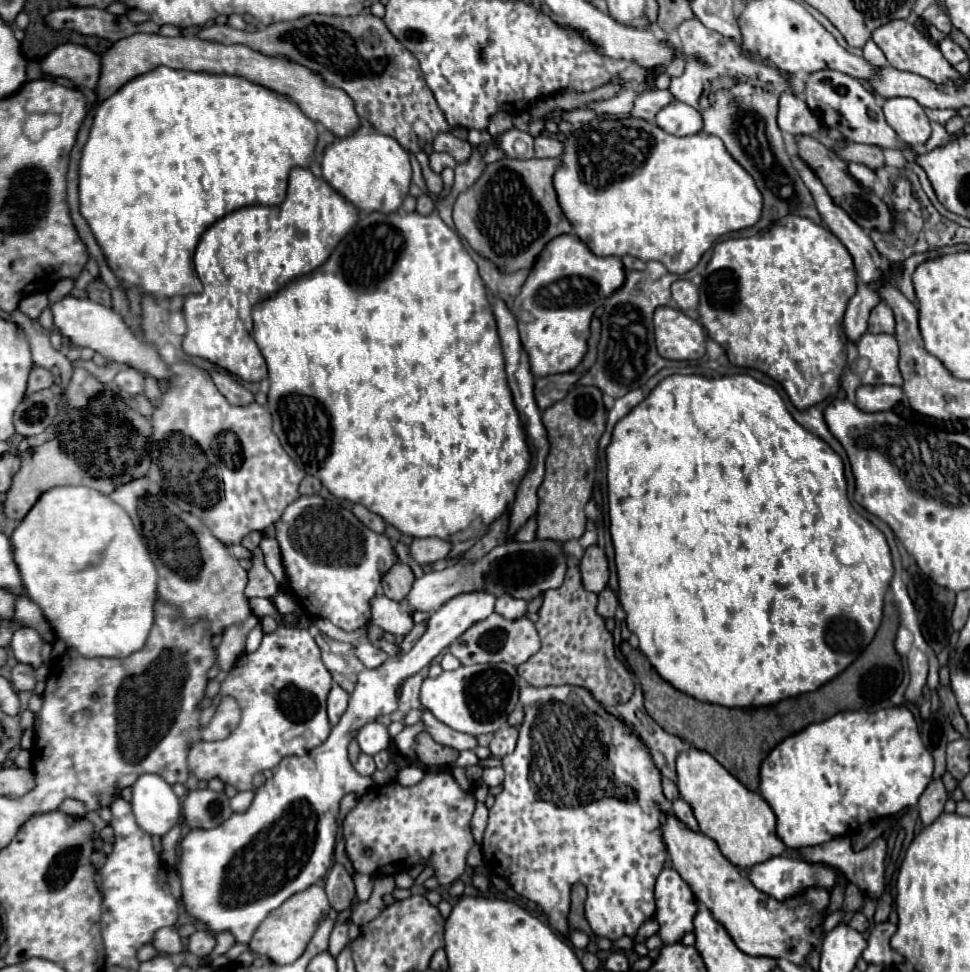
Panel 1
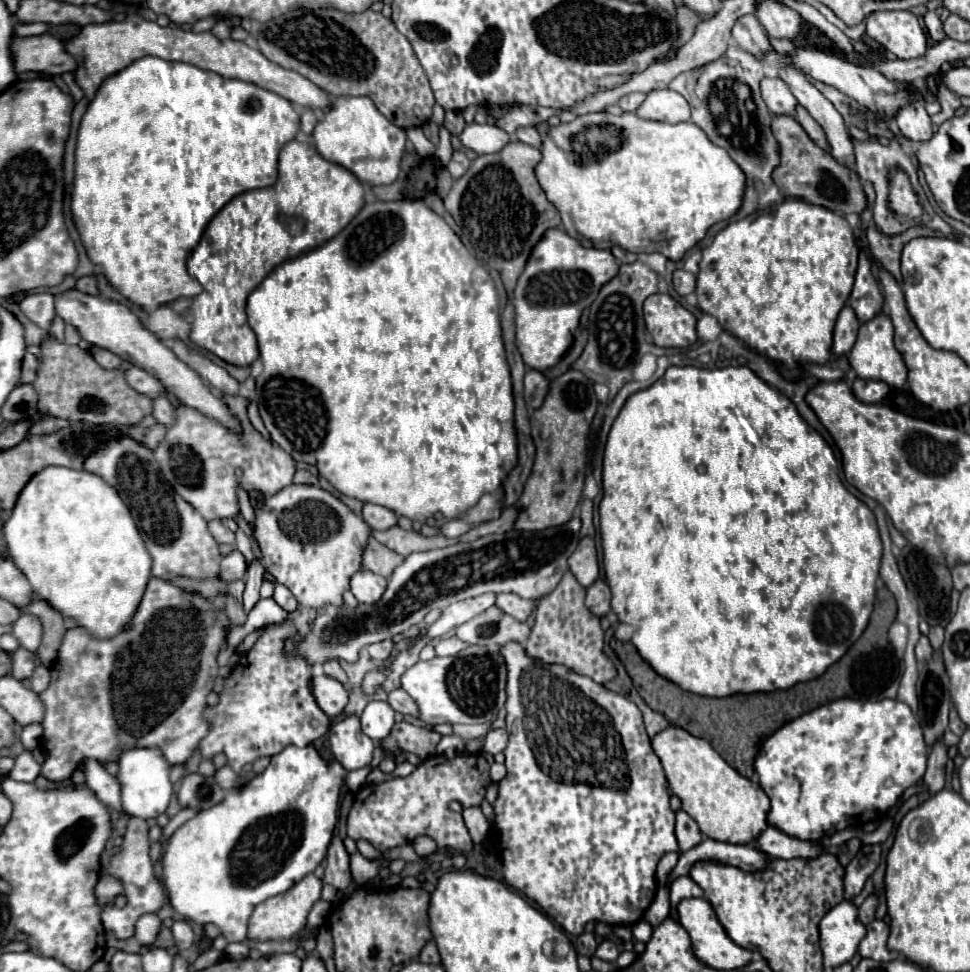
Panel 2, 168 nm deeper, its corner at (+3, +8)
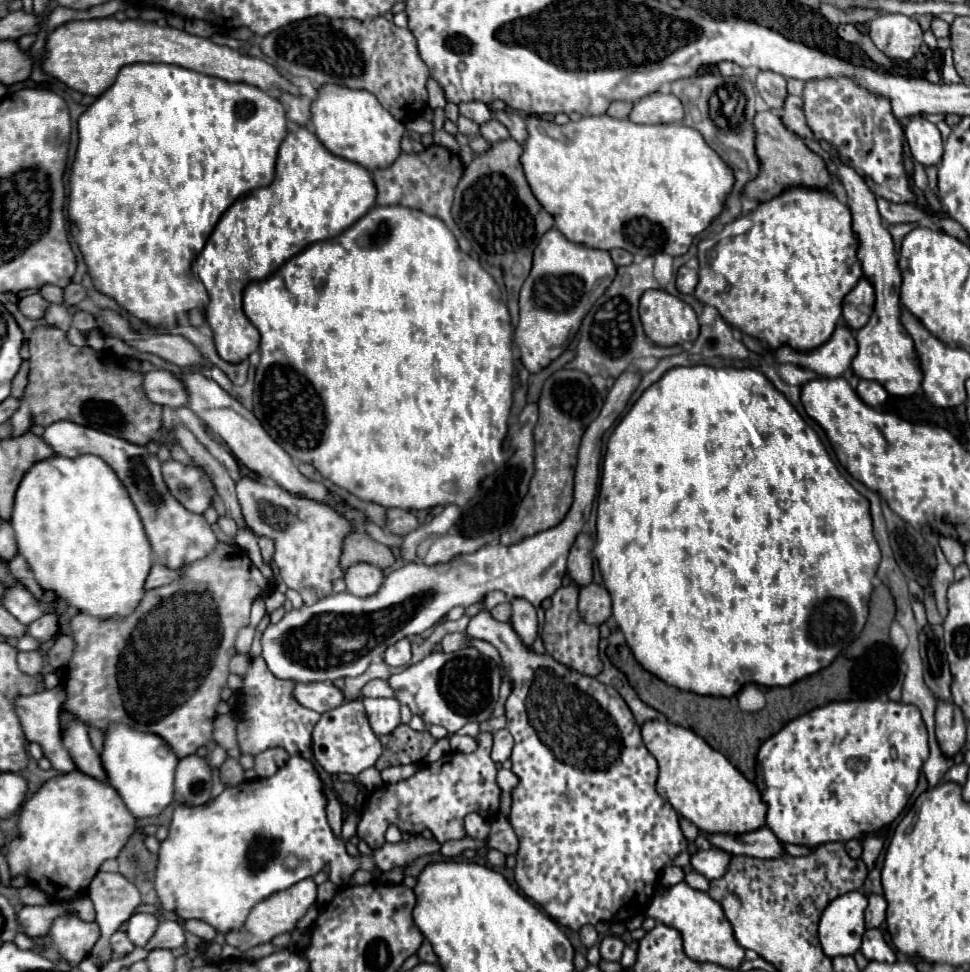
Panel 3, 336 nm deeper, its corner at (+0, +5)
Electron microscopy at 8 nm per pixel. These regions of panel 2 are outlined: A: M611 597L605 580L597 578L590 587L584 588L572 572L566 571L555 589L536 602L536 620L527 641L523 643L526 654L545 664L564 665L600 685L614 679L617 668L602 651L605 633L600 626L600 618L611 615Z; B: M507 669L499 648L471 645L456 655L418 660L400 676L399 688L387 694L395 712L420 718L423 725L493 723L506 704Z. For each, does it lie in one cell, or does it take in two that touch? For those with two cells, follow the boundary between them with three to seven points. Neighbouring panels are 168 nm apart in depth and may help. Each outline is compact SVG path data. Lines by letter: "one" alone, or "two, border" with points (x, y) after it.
A: two, border (586, 588), (584, 604), (599, 618)
B: two, border (399, 688), (414, 702), (418, 717)

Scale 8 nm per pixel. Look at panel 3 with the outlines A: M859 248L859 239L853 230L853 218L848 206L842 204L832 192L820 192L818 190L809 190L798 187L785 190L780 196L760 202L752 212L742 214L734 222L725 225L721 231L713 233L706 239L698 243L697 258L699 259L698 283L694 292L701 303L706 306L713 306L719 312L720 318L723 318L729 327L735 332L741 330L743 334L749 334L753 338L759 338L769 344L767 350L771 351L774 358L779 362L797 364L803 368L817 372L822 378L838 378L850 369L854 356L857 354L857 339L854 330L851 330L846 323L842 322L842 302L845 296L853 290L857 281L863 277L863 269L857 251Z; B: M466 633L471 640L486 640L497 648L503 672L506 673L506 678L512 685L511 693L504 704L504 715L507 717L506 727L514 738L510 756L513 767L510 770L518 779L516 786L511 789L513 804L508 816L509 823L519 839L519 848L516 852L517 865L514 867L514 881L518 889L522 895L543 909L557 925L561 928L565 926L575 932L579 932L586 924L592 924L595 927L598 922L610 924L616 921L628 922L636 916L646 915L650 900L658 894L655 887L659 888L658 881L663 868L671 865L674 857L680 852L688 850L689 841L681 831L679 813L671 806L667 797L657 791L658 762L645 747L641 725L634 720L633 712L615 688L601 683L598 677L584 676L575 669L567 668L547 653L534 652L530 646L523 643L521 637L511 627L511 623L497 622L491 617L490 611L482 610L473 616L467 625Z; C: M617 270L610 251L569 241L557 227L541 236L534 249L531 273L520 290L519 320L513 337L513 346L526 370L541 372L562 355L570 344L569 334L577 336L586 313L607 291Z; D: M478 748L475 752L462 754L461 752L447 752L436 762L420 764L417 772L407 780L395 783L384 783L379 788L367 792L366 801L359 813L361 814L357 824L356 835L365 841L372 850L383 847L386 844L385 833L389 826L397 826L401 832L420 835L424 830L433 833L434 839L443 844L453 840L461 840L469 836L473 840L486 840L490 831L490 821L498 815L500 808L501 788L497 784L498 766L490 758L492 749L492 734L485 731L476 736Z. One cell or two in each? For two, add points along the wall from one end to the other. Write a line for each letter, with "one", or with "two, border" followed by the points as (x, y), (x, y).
A: two, border (841, 322), (824, 343), (809, 351), (797, 351), (789, 345), (781, 345), (771, 351)
B: one
C: one
D: two, border (488, 822), (478, 813), (469, 813), (463, 819), (463, 827), (466, 834)

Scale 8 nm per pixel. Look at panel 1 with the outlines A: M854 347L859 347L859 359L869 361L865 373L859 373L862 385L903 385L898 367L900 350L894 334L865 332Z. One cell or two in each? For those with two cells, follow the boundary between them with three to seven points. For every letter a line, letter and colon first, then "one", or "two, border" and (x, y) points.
A: one

